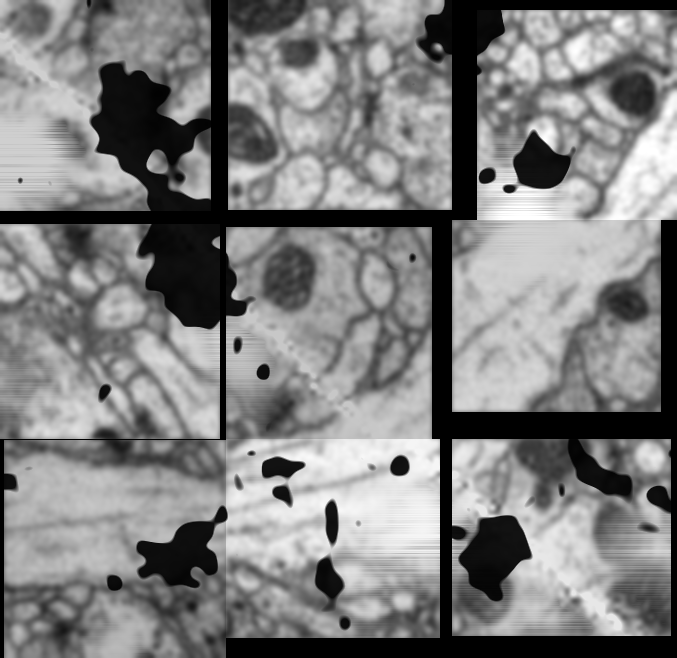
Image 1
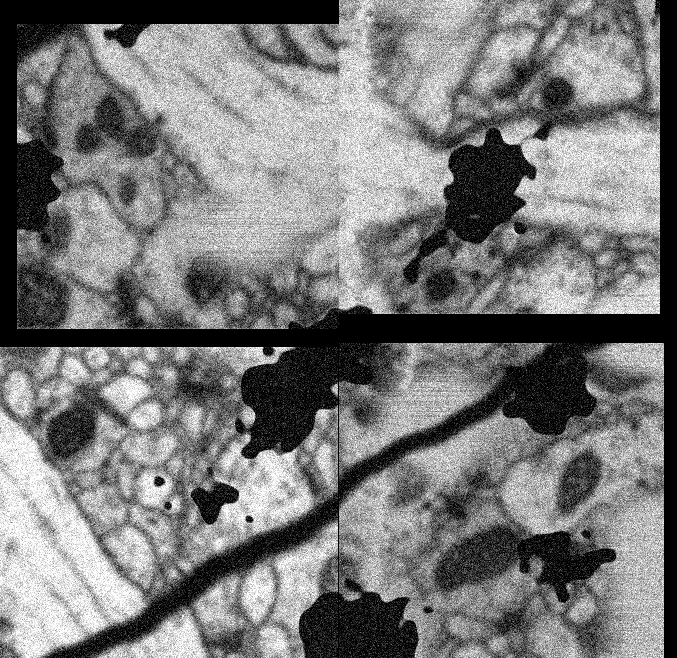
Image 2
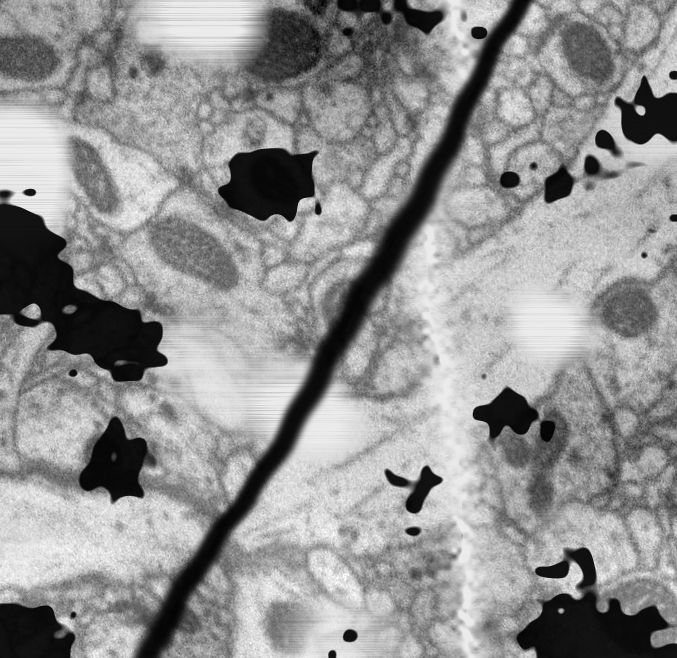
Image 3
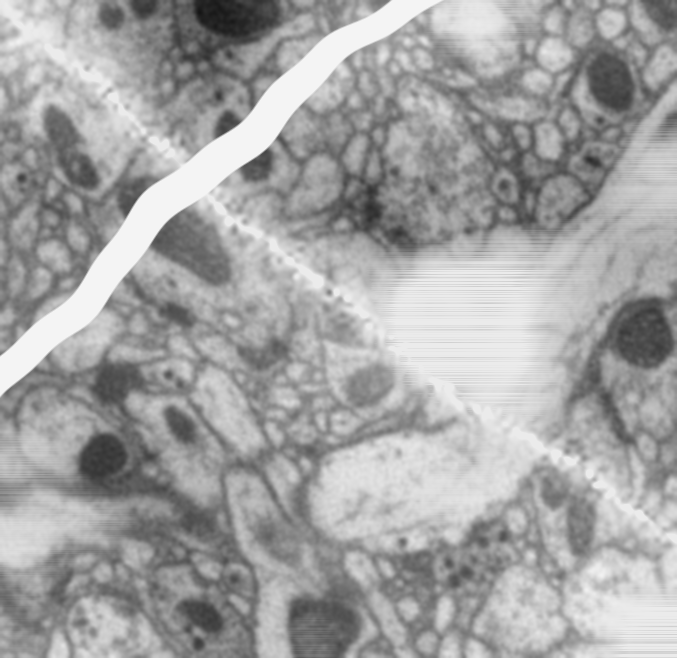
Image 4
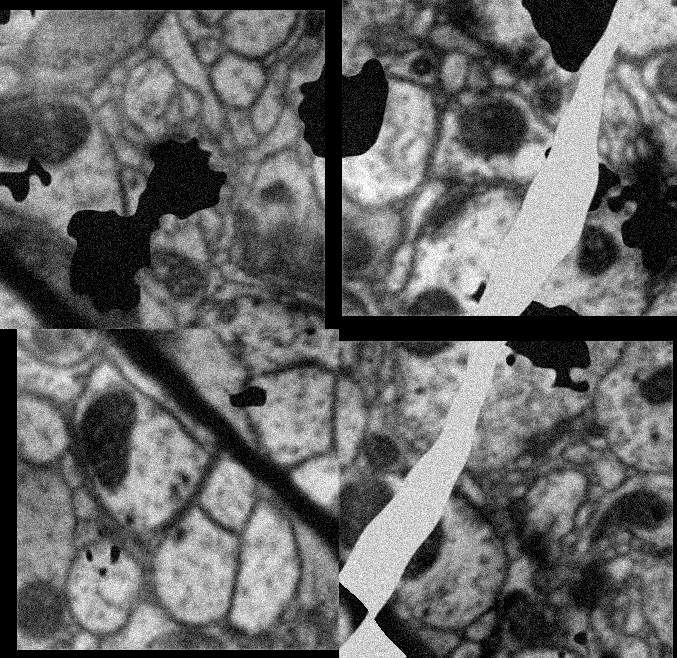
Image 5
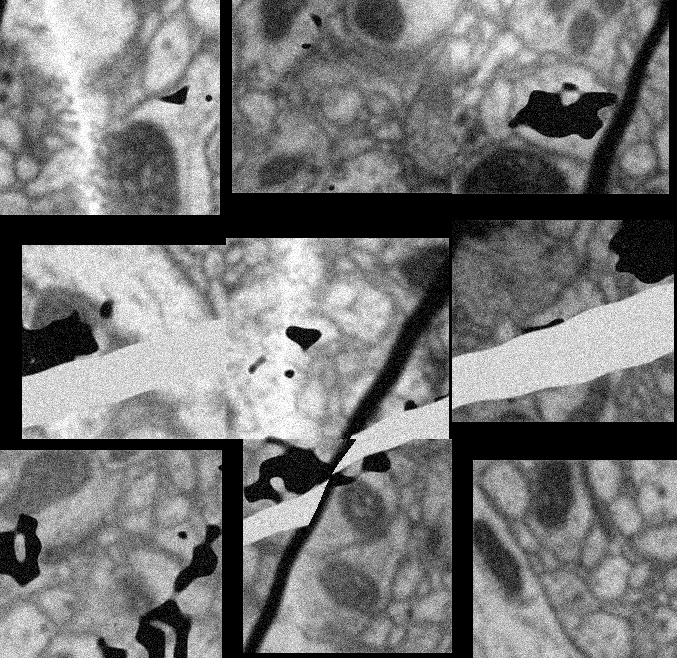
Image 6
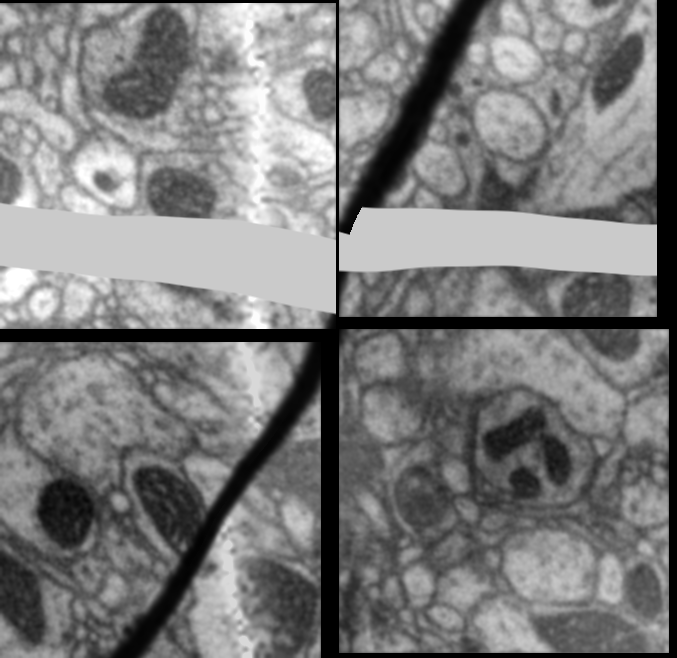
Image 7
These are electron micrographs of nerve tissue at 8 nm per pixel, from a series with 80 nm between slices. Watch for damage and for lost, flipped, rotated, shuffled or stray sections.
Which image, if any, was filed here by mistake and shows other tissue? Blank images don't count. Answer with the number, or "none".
5

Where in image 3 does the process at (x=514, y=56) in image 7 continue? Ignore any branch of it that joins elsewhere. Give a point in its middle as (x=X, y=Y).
(x=516, y=108)

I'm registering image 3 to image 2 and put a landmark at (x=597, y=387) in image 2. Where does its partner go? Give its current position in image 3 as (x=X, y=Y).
(x=61, y=75)

